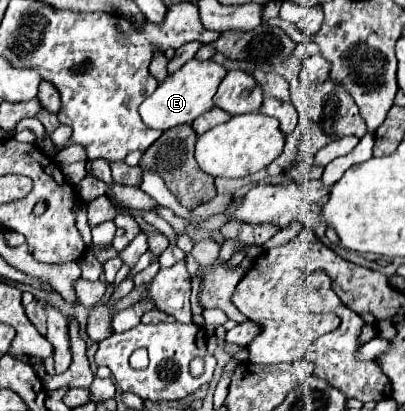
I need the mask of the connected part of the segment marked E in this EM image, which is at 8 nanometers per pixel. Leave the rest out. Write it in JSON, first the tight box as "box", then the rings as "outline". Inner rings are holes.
{"box":[139,58,227,130],"outline":[[[195,58],[189,60],[183,68],[179,68],[165,82],[161,82],[157,90],[139,106],[141,120],[149,128],[157,128],[157,130],[169,130],[173,126],[193,122],[197,116],[213,108],[213,96],[225,74],[227,70],[213,60],[203,60],[203,62]]]}

